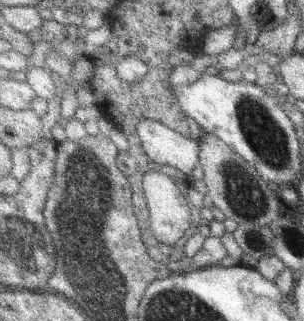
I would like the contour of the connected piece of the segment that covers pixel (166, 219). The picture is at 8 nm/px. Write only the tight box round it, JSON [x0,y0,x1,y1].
[146,166,214,246]

